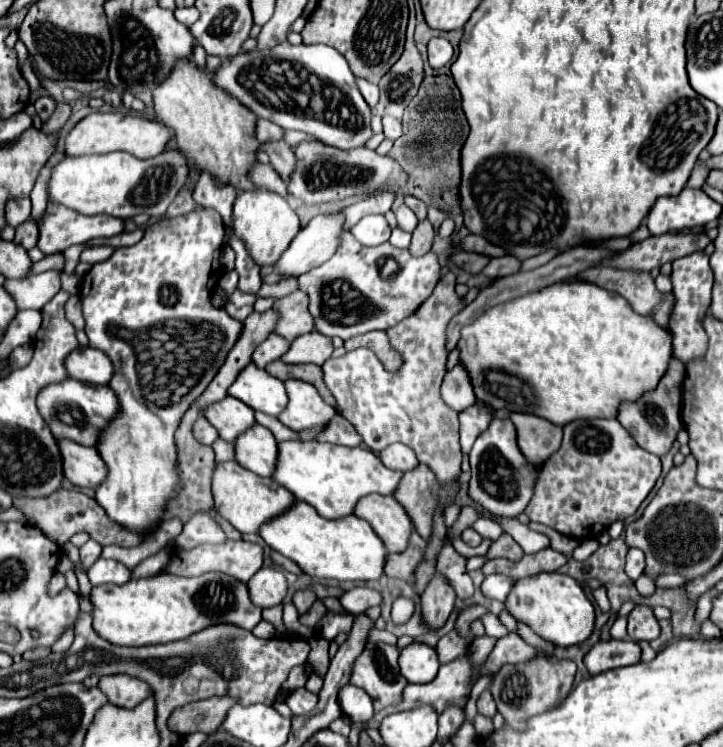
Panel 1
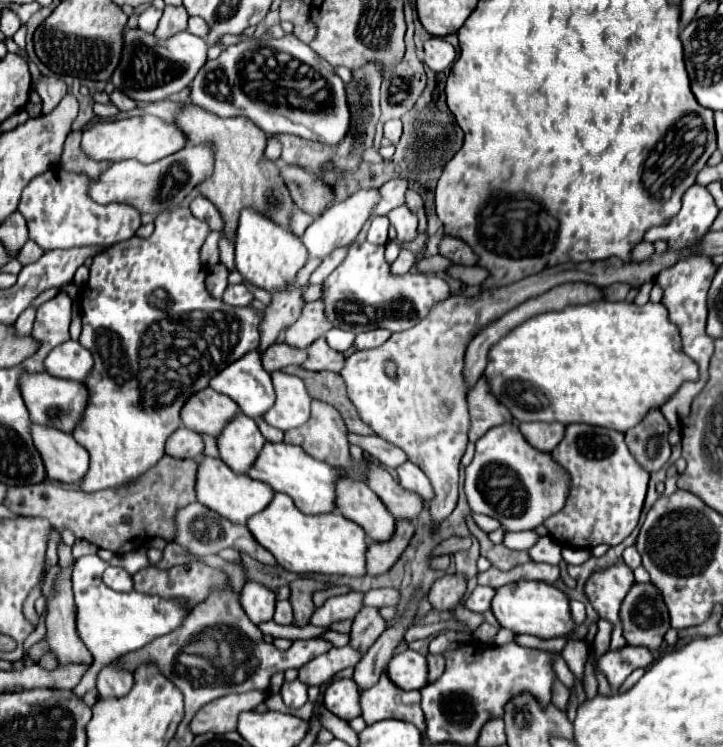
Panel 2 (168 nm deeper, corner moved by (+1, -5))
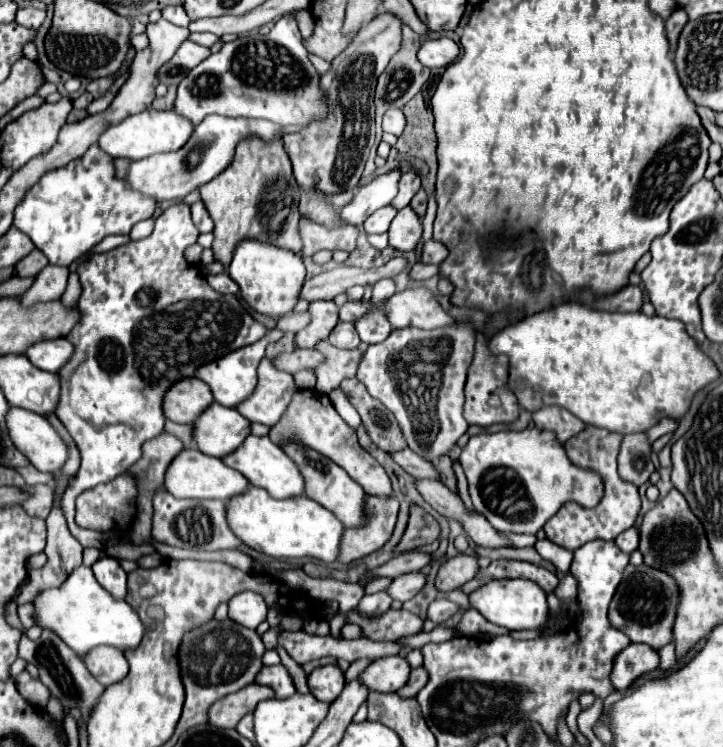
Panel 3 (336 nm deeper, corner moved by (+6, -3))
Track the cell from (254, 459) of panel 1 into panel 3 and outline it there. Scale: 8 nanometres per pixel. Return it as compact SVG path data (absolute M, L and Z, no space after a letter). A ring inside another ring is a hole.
M212 404L194 424L194 442L202 454L224 458L250 434L250 422L236 410Z

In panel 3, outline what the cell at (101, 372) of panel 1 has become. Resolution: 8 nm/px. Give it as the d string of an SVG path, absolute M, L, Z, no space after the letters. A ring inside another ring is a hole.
M66 338L36 342L26 350L26 358L46 372L60 372L60 368L74 356L74 346Z

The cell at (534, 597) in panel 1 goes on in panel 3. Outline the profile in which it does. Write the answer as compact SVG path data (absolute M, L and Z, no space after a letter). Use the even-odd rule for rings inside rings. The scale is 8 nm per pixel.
M490 580L470 594L470 606L476 608L488 622L508 630L536 630L548 620L546 592L530 580Z

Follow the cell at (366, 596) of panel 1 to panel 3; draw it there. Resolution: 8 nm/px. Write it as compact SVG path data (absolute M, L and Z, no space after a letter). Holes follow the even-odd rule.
M410 572L402 574L392 580L392 584L386 588L386 592L392 596L392 600L406 602L418 594L418 590L424 586L426 576L422 572Z

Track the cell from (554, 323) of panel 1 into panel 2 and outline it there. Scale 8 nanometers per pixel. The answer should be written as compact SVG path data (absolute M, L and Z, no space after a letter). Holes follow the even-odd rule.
M591 302L591 304L569 306L569 308L561 310L561 312L539 314L535 318L529 318L527 322L523 322L515 330L511 330L503 340L499 340L489 350L489 364L487 364L485 376L487 376L489 384L491 384L491 392L497 396L497 400L501 404L505 404L511 410L513 418L517 418L519 422L561 422L561 424L585 422L585 424L591 424L591 426L603 426L603 428L611 428L611 430L617 430L617 432L627 432L629 428L637 426L641 422L641 418L647 416L649 410L655 410L661 404L665 404L683 382L699 380L699 368L683 352L679 328L669 320L667 310L663 306L651 304L651 302L647 302L645 306L637 306L633 302L631 304L629 302Z

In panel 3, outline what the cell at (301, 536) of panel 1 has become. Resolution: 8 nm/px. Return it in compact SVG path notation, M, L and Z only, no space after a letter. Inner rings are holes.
M252 488L246 494L236 496L228 502L228 524L246 546L270 558L286 560L308 556L326 564L338 562L340 540L346 530L332 512L328 512L324 506L316 504L308 496L276 500L260 488Z

